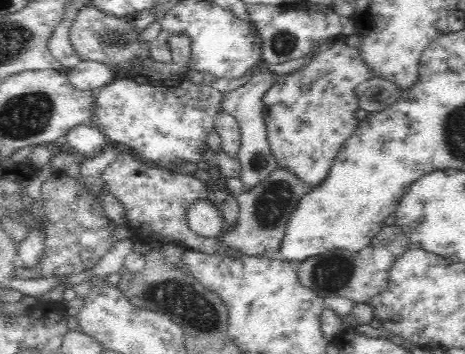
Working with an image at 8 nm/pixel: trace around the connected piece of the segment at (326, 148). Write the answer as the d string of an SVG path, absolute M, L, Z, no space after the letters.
M339 40L337 42L325 41L317 48L319 53L313 61L292 73L277 75L276 84L266 91L263 98L263 119L267 130L267 141L277 164L292 169L299 180L312 189L318 188L328 178L334 159L338 156L344 141L359 124L355 116L359 106L354 88L364 80L373 77L360 58L357 48L348 47Z

